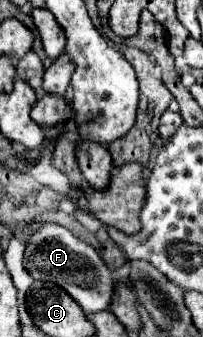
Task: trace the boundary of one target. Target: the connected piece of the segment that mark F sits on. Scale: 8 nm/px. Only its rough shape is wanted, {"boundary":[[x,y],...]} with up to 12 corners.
{"boundary":[[59,224],[27,242],[35,280],[67,290],[85,314],[109,310],[113,272]]}

